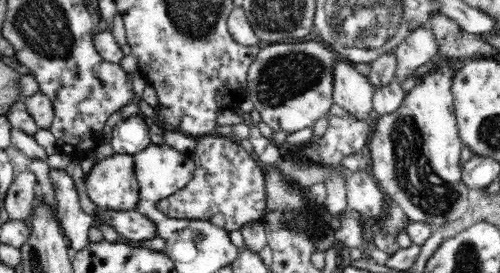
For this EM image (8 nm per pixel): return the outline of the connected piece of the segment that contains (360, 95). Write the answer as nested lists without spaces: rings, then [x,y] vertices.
[[[341,60],[333,64],[333,100],[343,111],[349,112],[361,121],[370,118],[374,110],[372,98],[373,85],[360,74],[353,64]]]

